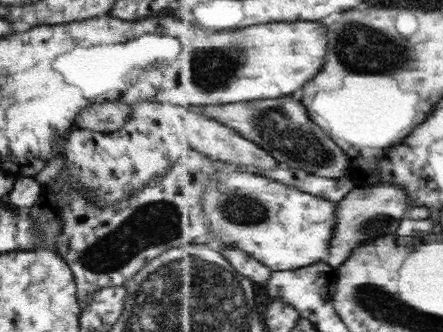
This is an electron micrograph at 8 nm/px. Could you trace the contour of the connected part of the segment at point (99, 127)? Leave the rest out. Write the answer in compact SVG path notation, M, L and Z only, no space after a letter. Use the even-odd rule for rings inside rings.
M106 100L99 104L84 104L76 114L72 128L110 133L119 130L129 120L131 109L120 100Z

